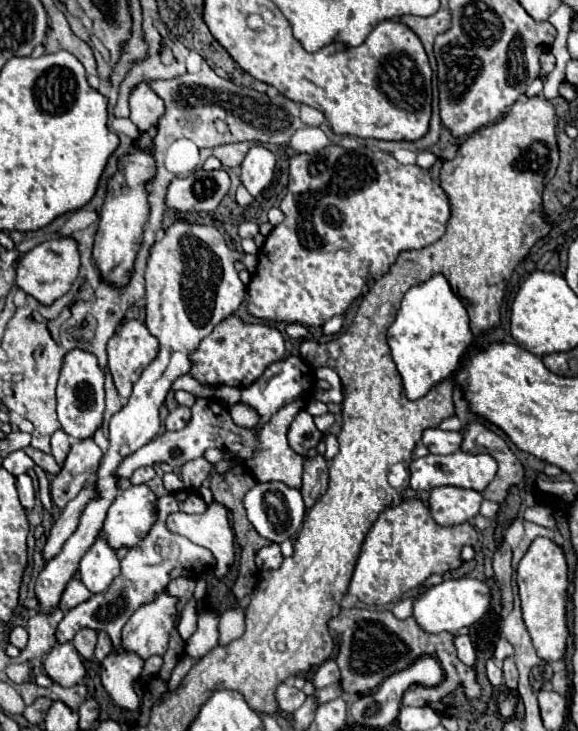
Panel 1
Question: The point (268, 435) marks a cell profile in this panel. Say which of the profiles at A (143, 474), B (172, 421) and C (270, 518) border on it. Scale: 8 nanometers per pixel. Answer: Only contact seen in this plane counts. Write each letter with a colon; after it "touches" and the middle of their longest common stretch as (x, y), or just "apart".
A: touches (137, 469)
B: touches (186, 424)
C: touches (281, 482)

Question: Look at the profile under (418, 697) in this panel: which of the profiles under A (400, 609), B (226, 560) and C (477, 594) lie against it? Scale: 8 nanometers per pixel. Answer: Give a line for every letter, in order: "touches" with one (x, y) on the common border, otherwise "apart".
A: touches (397, 617)
B: apart
C: touches (428, 632)

